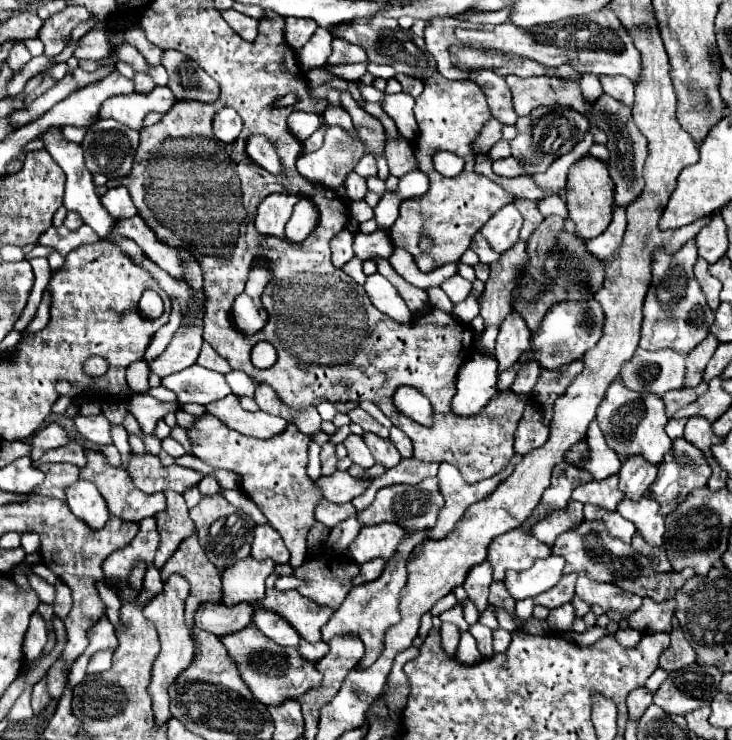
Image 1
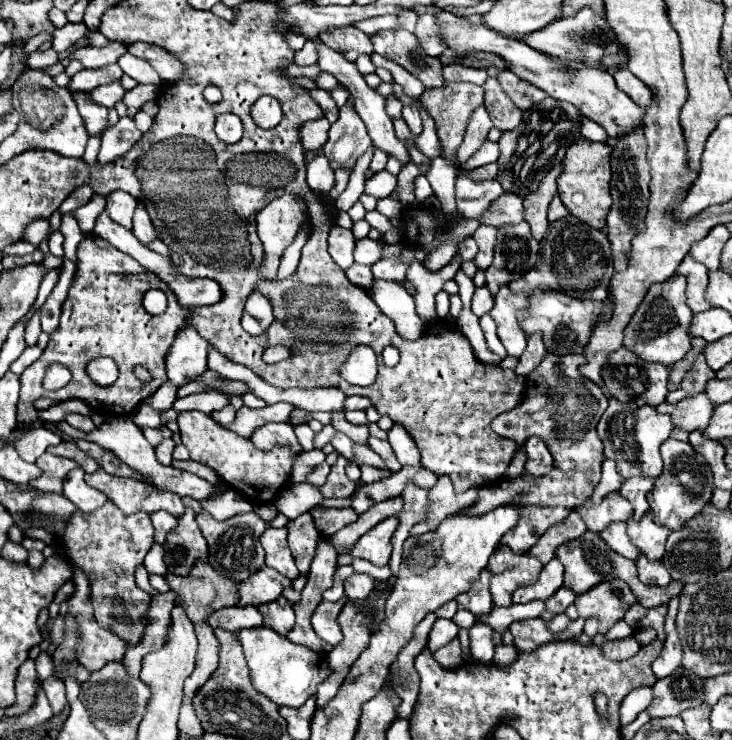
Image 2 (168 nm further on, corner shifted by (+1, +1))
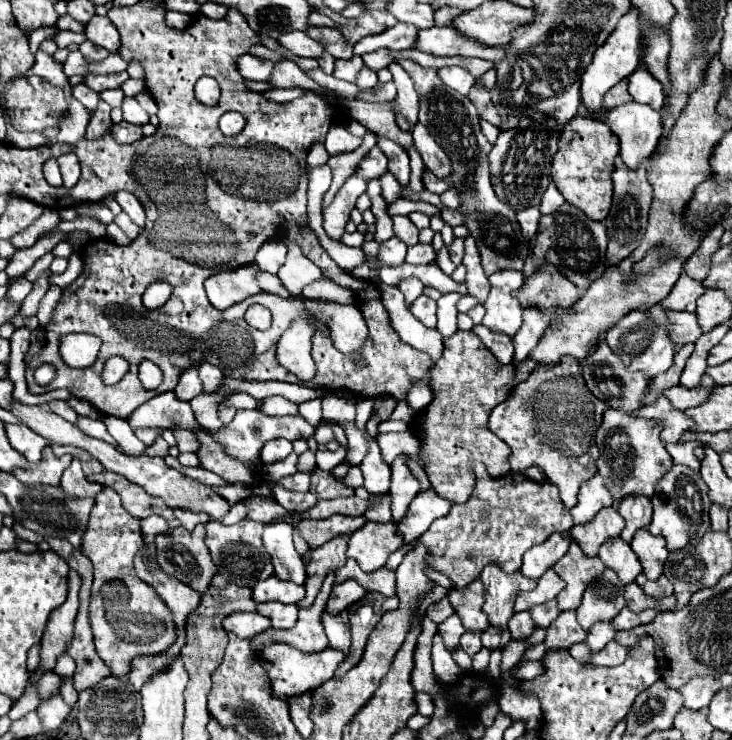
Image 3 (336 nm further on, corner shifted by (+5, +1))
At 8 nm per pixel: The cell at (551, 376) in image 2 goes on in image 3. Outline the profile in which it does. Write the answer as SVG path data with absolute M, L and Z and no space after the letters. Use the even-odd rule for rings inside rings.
M566 356L558 364L536 364L528 380L514 386L512 394L490 412L488 428L512 448L512 472L540 466L548 480L558 486L564 506L572 508L578 502L580 484L598 472L594 456L598 458L600 452L594 444L594 434L600 428L606 408L588 390L580 362Z

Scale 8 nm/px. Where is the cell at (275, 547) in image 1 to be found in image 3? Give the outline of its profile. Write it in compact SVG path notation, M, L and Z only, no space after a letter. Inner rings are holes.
M284 522L266 524L262 542L266 552L270 554L274 574L282 580L304 584L306 568L304 568L304 562L300 562L300 554L296 552L292 542L292 526Z

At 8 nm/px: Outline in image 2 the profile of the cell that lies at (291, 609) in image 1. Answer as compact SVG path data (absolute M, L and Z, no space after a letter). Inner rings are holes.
M346 598L338 600L338 602L322 602L314 616L312 616L312 626L314 626L314 632L326 640L330 646L336 646L342 642L342 630L340 630L340 624L336 622L340 610L344 608L346 604Z

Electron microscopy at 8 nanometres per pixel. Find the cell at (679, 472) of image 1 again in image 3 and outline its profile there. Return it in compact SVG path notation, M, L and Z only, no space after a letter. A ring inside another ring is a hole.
M672 464L672 468L656 484L656 494L652 496L652 504L654 504L654 514L648 530L652 534L664 536L668 550L680 550L692 542L698 542L700 534L704 534L710 528L708 486L702 480L702 476L688 466Z

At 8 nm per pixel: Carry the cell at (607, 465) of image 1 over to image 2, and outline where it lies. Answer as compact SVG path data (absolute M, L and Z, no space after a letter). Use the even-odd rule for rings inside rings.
M604 460L604 464L602 464L602 480L598 482L598 486L594 488L594 492L592 492L592 496L590 496L592 504L602 502L602 498L604 498L606 494L620 490L620 486L622 486L622 478L620 478L620 474L616 472L616 464L614 464L612 460Z

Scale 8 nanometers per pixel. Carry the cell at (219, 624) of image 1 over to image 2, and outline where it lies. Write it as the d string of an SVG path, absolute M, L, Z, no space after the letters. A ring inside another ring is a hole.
M232 606L232 608L216 610L216 612L208 618L208 624L210 624L212 628L224 628L224 630L228 630L228 632L238 634L238 632L244 630L244 628L262 626L264 620L262 620L262 614L258 612L256 606L246 606L246 608Z

